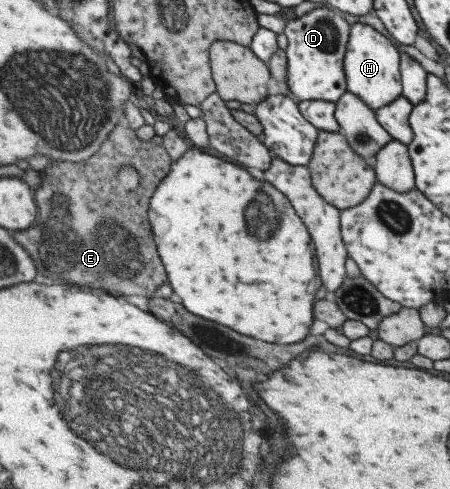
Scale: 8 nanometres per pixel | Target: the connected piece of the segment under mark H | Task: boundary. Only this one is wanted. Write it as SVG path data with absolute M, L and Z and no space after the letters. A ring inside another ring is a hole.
M353 23L350 26L343 59L346 90L357 95L373 110L395 100L402 91L399 59L398 50L384 35L367 24Z

